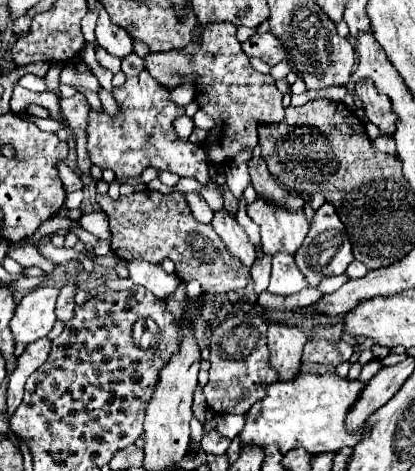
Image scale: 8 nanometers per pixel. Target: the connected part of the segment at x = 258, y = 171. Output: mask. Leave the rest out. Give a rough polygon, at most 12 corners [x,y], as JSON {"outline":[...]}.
{"outline":[[263,159],[249,161],[251,183],[277,203],[301,209],[303,199],[285,193]]}

